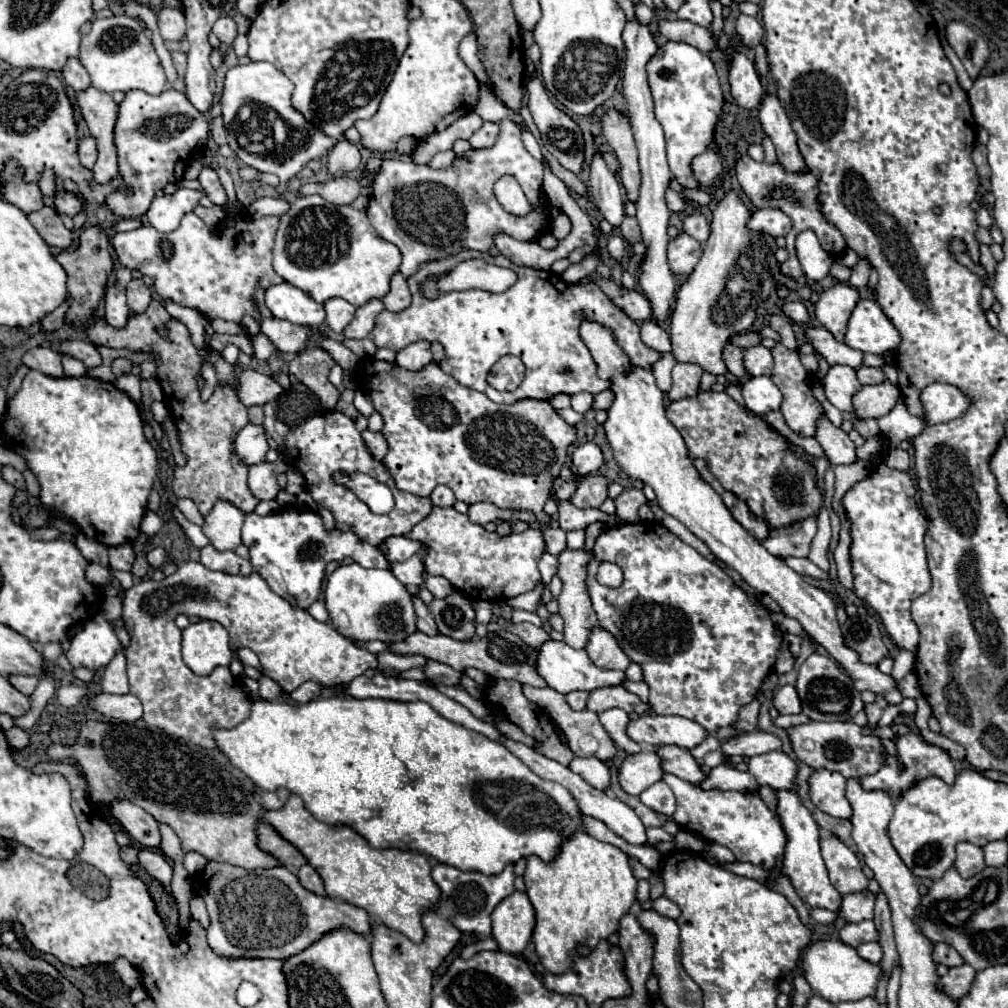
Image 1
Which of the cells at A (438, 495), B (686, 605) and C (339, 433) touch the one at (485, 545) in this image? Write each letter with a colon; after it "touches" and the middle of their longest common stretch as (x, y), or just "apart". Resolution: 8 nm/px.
A: touches (441, 506)
B: apart
C: touches (419, 521)

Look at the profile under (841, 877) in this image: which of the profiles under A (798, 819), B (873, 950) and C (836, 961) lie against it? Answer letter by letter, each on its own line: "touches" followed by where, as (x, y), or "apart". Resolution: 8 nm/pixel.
A: touches (827, 870)
B: apart
C: apart

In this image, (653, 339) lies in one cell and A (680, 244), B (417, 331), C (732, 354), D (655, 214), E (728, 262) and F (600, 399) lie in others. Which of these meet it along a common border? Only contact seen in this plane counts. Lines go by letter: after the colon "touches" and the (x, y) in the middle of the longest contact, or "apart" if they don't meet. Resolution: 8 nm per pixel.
A: apart
B: touches (644, 343)
C: apart
D: touches (657, 324)
E: touches (669, 339)
F: apart

